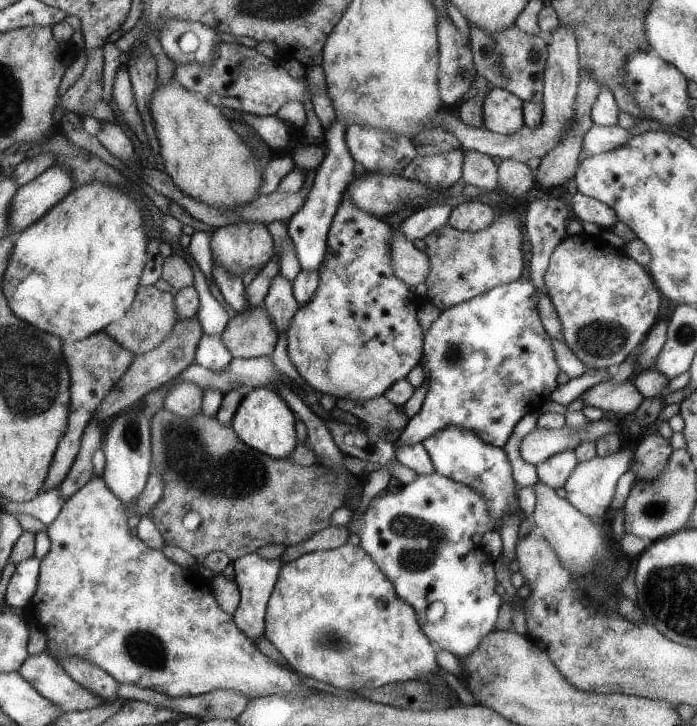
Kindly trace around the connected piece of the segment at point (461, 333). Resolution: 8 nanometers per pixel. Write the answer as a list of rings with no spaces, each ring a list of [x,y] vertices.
[[[517,278],[514,282],[495,286],[478,297],[439,312],[439,316],[425,330],[422,341],[422,361],[419,366],[423,368],[423,374],[427,374],[425,398],[419,412],[407,420],[405,428],[395,440],[394,450],[407,444],[414,446],[447,428],[473,432],[483,442],[504,448],[519,416],[537,412],[537,408],[550,400],[551,393],[558,388],[556,379],[561,368],[542,323],[538,300],[538,292],[533,284],[528,279]]]

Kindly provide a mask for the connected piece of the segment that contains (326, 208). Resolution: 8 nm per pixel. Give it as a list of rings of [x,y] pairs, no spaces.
[[[335,121],[329,128],[322,130],[323,143],[326,151],[324,158],[319,166],[315,169],[315,179],[305,204],[299,208],[299,212],[295,212],[293,216],[286,222],[287,235],[295,248],[295,256],[299,262],[301,270],[319,270],[323,261],[326,248],[326,235],[331,225],[331,220],[337,211],[341,194],[343,190],[349,186],[349,182],[353,180],[357,167],[352,160],[349,150],[345,144],[346,127],[341,126]]]

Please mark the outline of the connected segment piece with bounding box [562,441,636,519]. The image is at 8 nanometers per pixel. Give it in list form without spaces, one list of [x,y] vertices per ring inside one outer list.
[[[632,441],[627,448],[620,449],[613,455],[607,457],[595,456],[591,460],[587,460],[587,462],[577,463],[562,487],[565,491],[567,502],[575,510],[581,511],[587,518],[594,519],[595,516],[603,516],[607,506],[609,506],[609,502],[611,502],[611,498],[613,498],[619,476],[630,467],[629,460],[633,455],[635,445],[636,441]]]

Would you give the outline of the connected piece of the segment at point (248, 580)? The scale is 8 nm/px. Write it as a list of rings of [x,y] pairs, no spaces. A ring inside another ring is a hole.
[[[248,553],[232,563],[234,573],[232,580],[239,592],[239,605],[233,614],[234,624],[254,643],[257,638],[263,636],[266,603],[277,580],[279,570],[285,562],[281,562],[281,556],[274,560],[265,560],[255,553]]]

